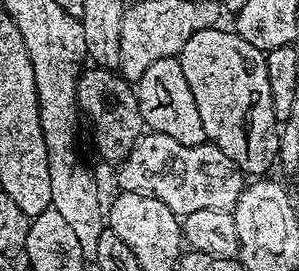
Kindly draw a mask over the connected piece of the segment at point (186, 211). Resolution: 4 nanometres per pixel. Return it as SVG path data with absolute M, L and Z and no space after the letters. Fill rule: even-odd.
M152 130L142 134L127 149L125 158L117 168L116 187L122 192L142 192L159 198L159 202L163 202L163 206L171 209L178 218L184 218L195 210L232 210L247 183L246 173L213 144L183 146L183 142L175 142L175 138L167 138L167 134Z

